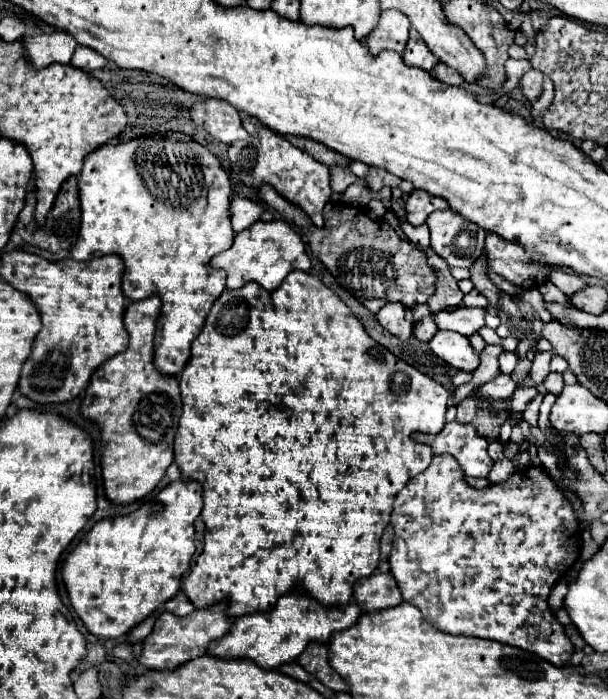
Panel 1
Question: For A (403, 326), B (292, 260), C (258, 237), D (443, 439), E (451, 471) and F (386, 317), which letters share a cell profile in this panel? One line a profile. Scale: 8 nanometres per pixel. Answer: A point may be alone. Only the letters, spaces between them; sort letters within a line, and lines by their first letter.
A F
B C
D
E

